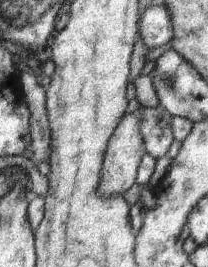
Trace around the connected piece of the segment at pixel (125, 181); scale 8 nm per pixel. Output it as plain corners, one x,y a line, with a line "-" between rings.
142,107
133,113
128,113
128,115
125,114
108,141
103,158
102,172
99,178
99,192
102,196
111,197
119,194
123,195
136,182
137,172
141,165
140,161
147,153
139,131
141,110

